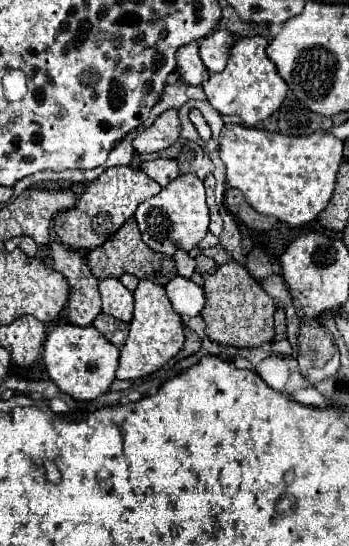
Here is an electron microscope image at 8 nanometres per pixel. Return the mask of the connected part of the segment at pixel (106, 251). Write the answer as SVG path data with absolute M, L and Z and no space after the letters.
M129 218L123 224L123 228L117 234L113 234L103 246L91 250L87 254L87 264L89 264L91 272L93 272L93 276L99 278L99 280L103 280L103 278L121 278L123 274L133 274L139 280L147 278L151 282L157 282L157 284L165 286L167 282L171 282L177 276L177 268L175 268L173 258L151 252L151 248L143 244L141 232L137 228L135 218Z

